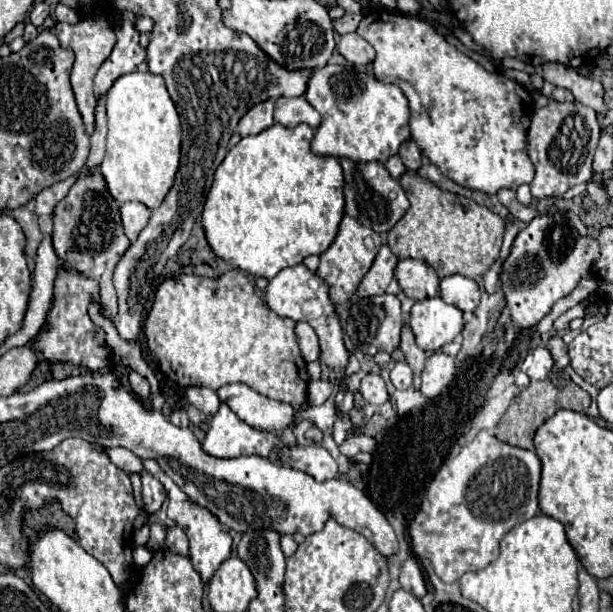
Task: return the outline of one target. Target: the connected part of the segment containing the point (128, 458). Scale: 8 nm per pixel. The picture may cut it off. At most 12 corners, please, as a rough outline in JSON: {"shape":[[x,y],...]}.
{"shape":[[108,448],[118,468],[142,472],[142,460],[126,448]]}

